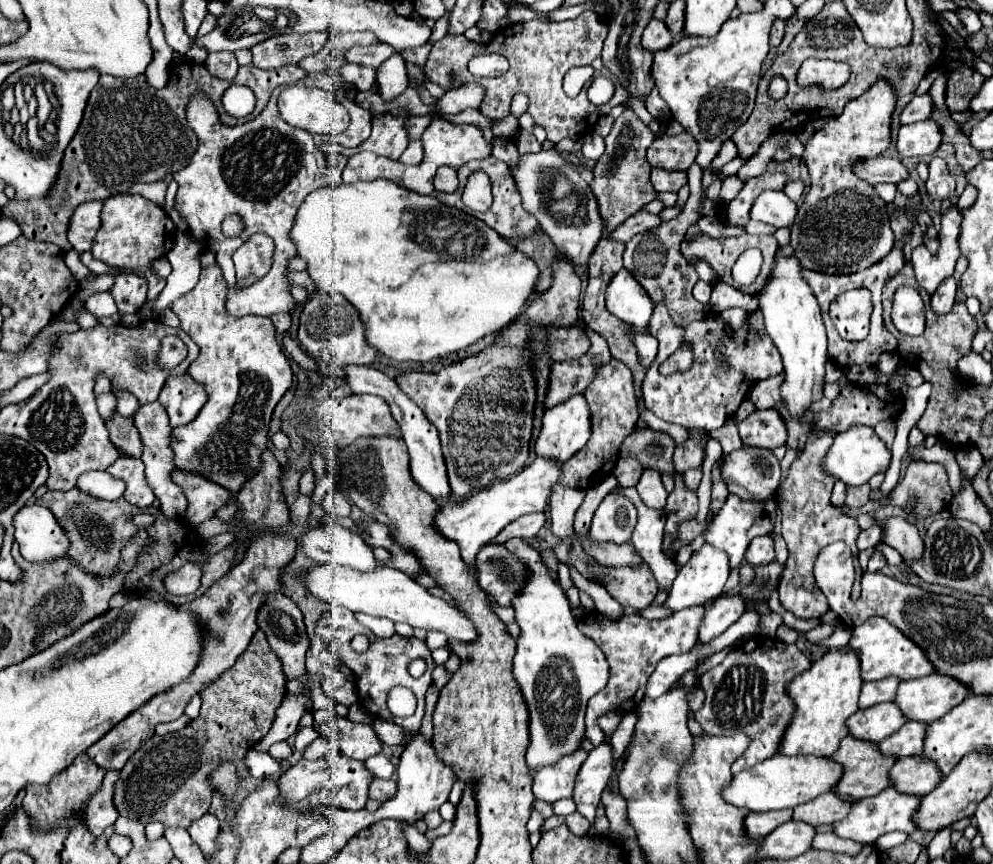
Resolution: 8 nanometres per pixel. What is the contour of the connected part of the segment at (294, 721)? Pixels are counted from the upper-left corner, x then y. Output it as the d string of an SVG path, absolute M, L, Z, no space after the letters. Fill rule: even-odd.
M286 695L286 699L282 701L282 705L276 711L276 719L272 723L272 729L268 731L268 735L264 739L260 739L254 745L254 749L268 751L270 745L274 745L278 741L286 741L290 735L294 735L298 731L298 721L304 715L304 711L308 711L308 707L312 707L312 701L308 697Z

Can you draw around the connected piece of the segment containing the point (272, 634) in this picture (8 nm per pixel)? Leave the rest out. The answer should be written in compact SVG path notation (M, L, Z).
M282 593L266 595L264 605L258 609L256 623L266 633L266 639L270 643L272 651L276 653L276 657L282 661L282 669L284 669L286 679L296 679L300 675L306 675L304 659L306 659L306 651L308 651L308 635L306 635L306 627L302 621L302 613L296 607L296 603Z

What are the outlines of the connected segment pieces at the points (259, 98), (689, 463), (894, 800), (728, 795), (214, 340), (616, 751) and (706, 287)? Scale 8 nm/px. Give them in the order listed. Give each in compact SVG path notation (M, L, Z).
M246 65L246 67L238 67L238 73L234 77L236 85L246 85L254 91L256 95L256 107L254 111L244 117L244 119L254 119L256 115L260 115L260 111L266 107L270 93L284 83L296 83L298 81L298 65L286 65L282 69L272 69L272 71L264 71L258 69L254 65Z
M692 431L690 433L690 439L684 445L676 445L674 455L672 455L674 471L676 473L684 473L688 469L700 467L702 465L702 457L704 457L704 451L702 451L700 445L706 443L706 441L708 441L708 435L706 433Z
M886 787L882 793L878 793L874 797L866 797L862 801L856 801L850 807L848 817L834 823L832 831L840 839L852 839L852 841L858 841L858 843L864 843L864 845L874 843L880 835L886 835L890 831L912 833L912 831L916 831L916 825L912 825L912 813L918 809L918 805L920 805L920 797L902 795L896 789Z
M774 755L762 763L756 763L752 769L732 775L730 785L726 785L728 789L722 789L722 799L740 809L746 807L748 811L758 811L758 813L776 811L776 809L802 805L804 801L828 793L838 783L840 777L842 777L842 767L830 761L828 757Z
M212 265L212 267L208 267L208 269L202 269L198 285L177 299L176 303L172 303L172 311L180 317L180 327L182 327L182 323L186 323L186 333L188 333L188 335L192 337L192 341L200 347L200 357L190 365L188 373L190 373L196 381L200 381L200 383L206 387L206 393L208 393L208 403L204 405L204 409L200 411L200 415L198 415L190 425L184 425L184 427L178 427L178 429L172 431L172 451L176 453L176 457L174 457L174 467L186 469L186 471L192 471L192 473L198 473L198 475L202 475L202 477L206 477L206 479L210 479L210 481L214 481L214 483L218 483L218 485L230 489L230 491L240 491L242 485L256 473L256 469L258 469L258 465L260 465L260 455L262 455L262 451L266 449L266 443L268 443L268 437L266 437L266 435L268 435L268 423L270 423L272 411L274 411L276 403L282 399L282 395L286 393L286 389L292 385L292 369L290 369L290 363L288 363L286 355L282 353L282 349L280 349L280 345L278 345L278 341L276 341L276 331L274 331L274 325L272 325L270 317L256 315L228 317L228 313L226 313L226 281L224 281L224 277L222 277L218 265Z
M630 711L630 713L624 713L620 725L616 727L616 731L614 731L612 737L610 737L610 745L612 745L612 769L616 769L618 759L622 757L626 745L628 745L630 739L632 739L634 723L636 723L636 715L634 715L632 711Z
M698 281L698 283L694 285L694 297L696 297L700 303L704 303L704 305L708 305L710 291L712 291L712 285L706 283L706 281Z

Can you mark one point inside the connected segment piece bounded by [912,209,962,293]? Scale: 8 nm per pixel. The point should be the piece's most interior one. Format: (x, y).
(931, 270)

